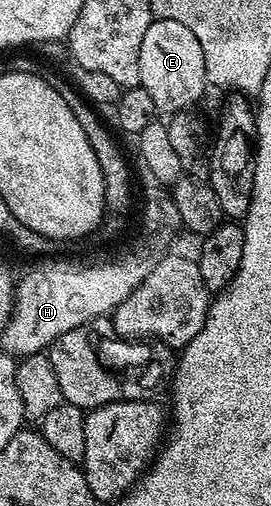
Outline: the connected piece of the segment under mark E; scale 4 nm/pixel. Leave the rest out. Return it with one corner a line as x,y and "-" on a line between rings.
155,19
140,45
138,85
152,95
152,103
156,103
159,114
193,110
206,89
206,73
208,66
204,63
200,39
196,39
184,23
176,23
176,19

